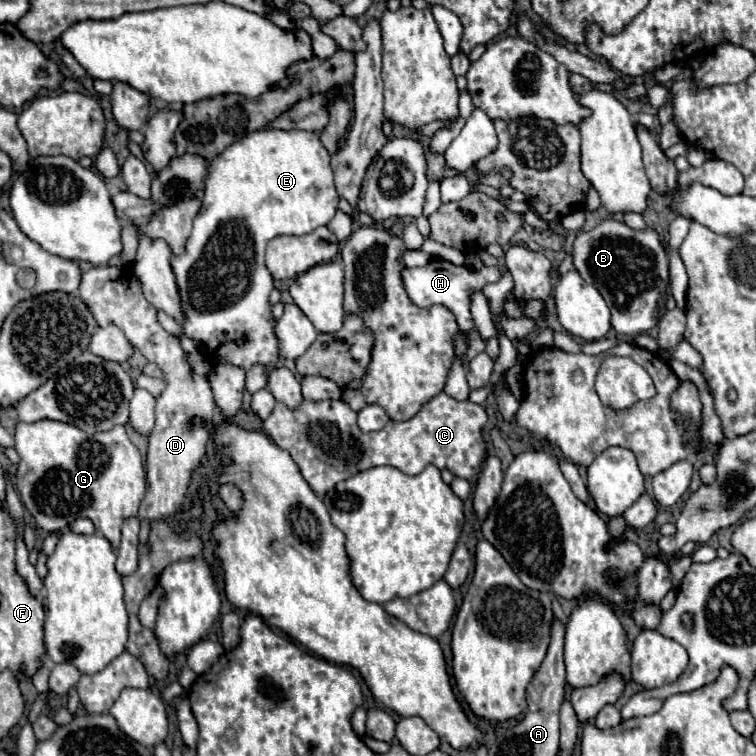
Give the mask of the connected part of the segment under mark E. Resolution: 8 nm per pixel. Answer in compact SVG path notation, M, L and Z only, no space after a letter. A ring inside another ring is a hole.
M275 128L249 132L245 138L225 148L209 164L203 206L193 220L193 232L187 240L187 250L185 254L173 256L171 260L187 314L183 332L203 342L209 360L229 362L243 368L251 368L255 362L261 362L267 368L275 366L279 360L279 350L271 324L273 316L269 294L273 290L273 278L265 266L265 246L269 240L281 234L303 236L319 226L327 226L337 212L337 204L339 196L333 186L329 152L323 148L315 132L285 132Z

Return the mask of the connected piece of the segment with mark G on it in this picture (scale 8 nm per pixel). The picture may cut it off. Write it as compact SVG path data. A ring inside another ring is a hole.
M19 422L15 428L15 450L21 458L17 464L15 486L23 506L35 518L39 528L57 532L61 516L67 524L77 518L89 518L97 532L111 542L113 550L119 548L123 520L137 516L147 490L143 458L127 438L123 426L89 436L63 422Z

